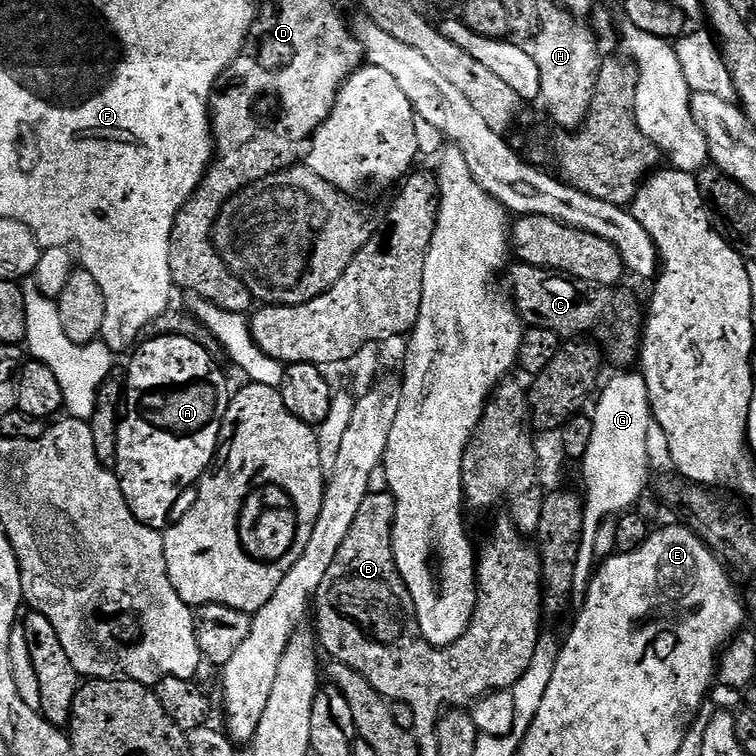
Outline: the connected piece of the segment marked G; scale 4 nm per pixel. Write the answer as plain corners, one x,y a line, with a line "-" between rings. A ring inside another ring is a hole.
623,371
601,387
595,410
592,410
593,437
589,449
580,461
586,484
584,491
584,537
578,558
578,570
574,570
573,601
583,601
594,575
594,540
599,527
608,516
620,516
633,509
647,493
652,478
648,456
648,428
653,424
649,391
641,373

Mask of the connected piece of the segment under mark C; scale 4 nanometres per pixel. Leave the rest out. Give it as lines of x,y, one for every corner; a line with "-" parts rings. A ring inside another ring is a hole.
526,262
513,263
511,299
520,319
534,328
554,330
562,338
576,338
596,328
604,339
606,356
616,364
632,366
637,363
642,339
642,308
632,296
615,296
612,288
602,288
577,280
547,268
530,266
-
608,347
608,352
607,348

